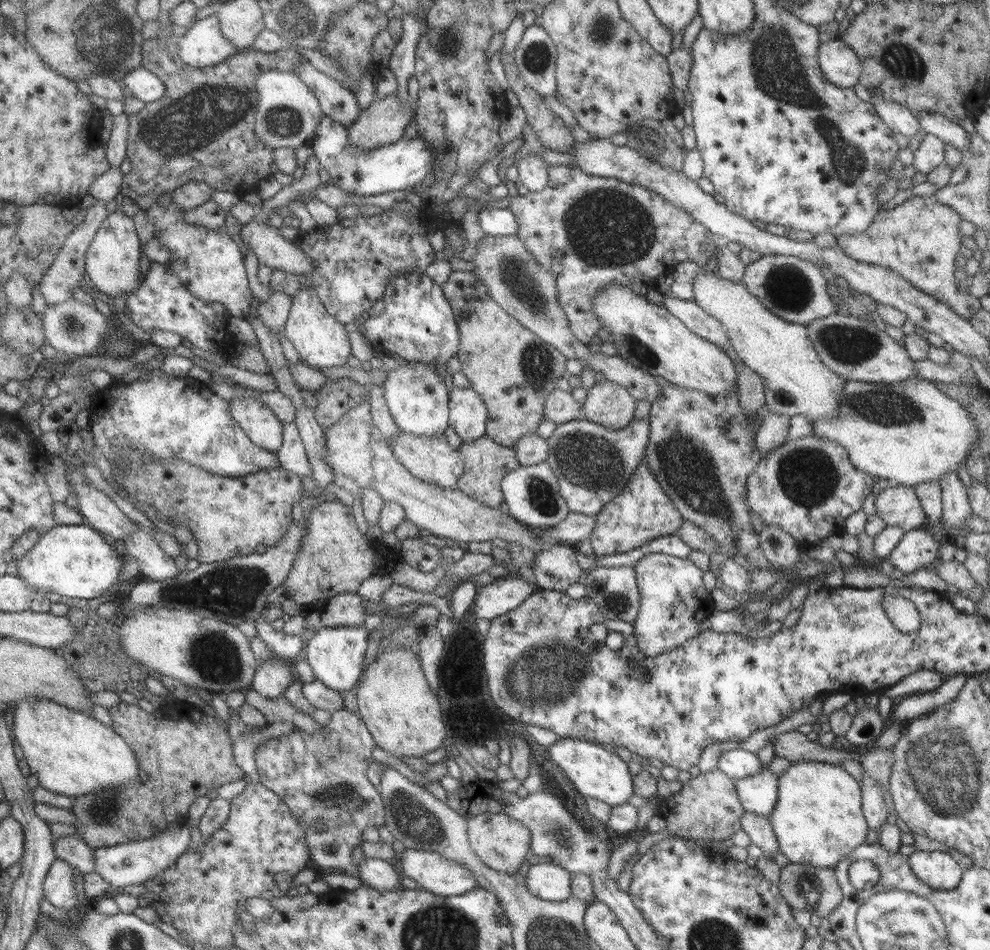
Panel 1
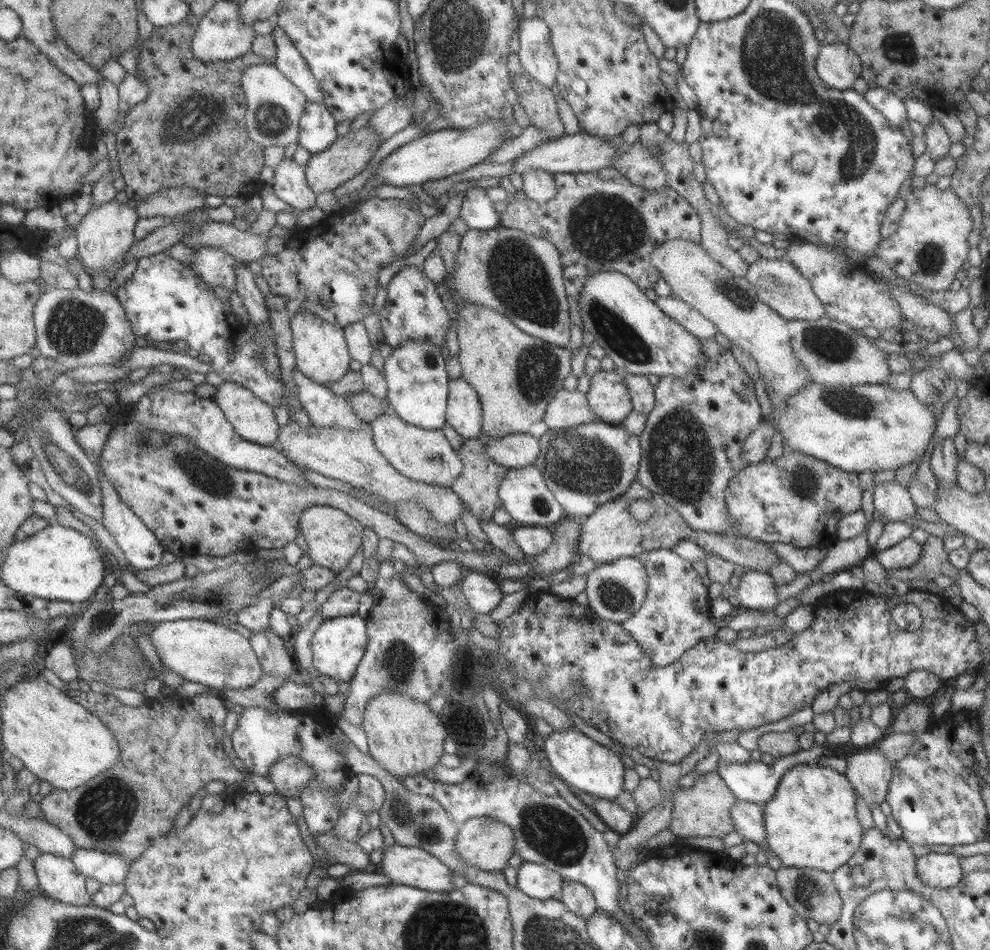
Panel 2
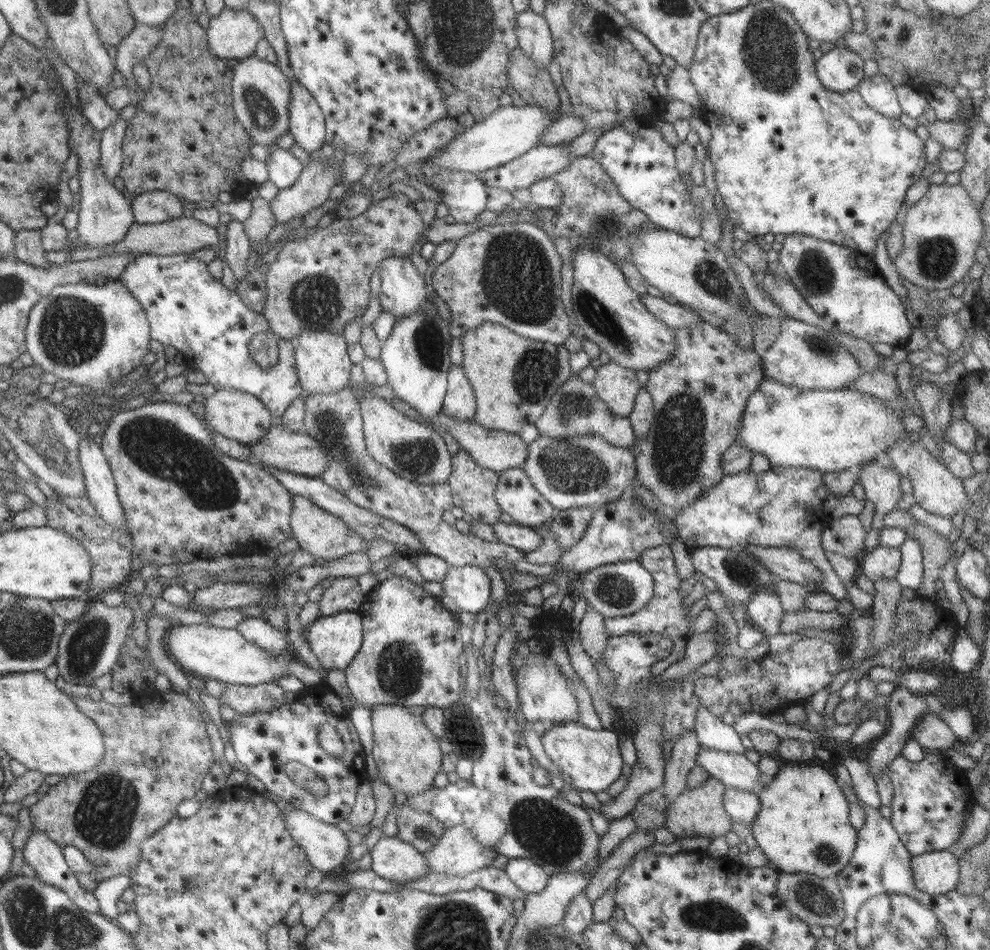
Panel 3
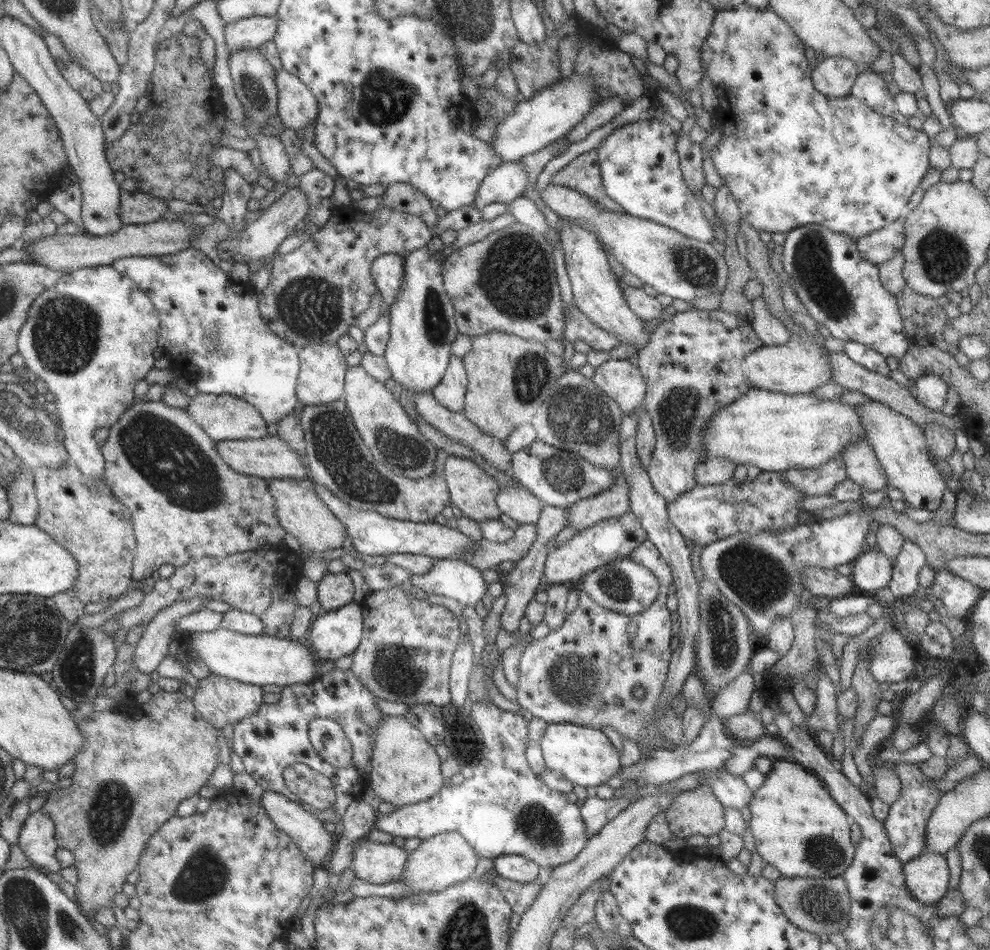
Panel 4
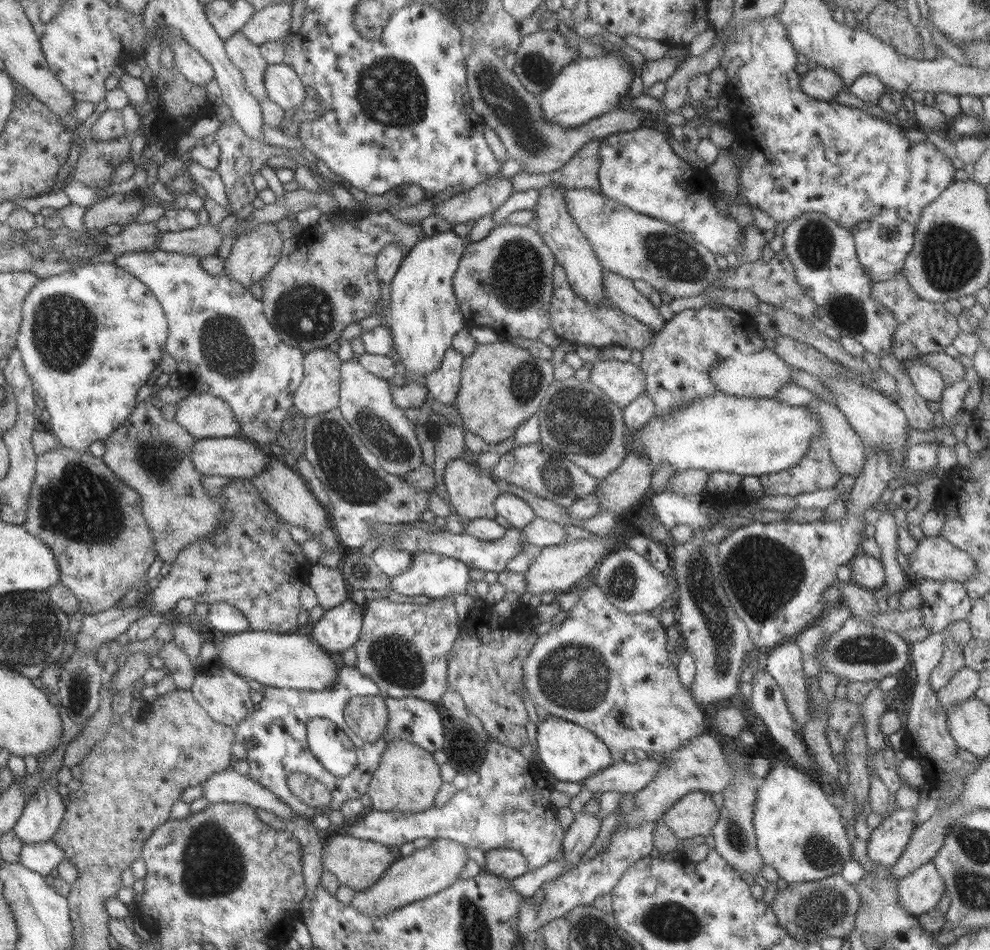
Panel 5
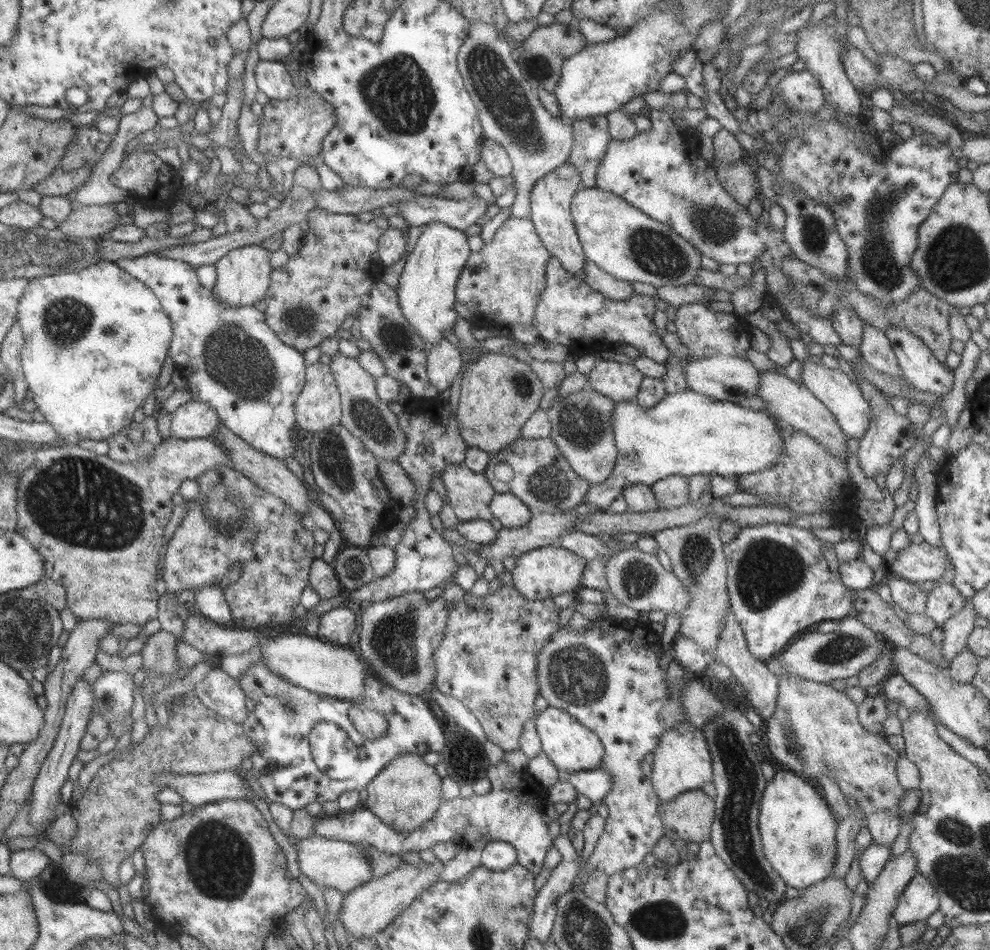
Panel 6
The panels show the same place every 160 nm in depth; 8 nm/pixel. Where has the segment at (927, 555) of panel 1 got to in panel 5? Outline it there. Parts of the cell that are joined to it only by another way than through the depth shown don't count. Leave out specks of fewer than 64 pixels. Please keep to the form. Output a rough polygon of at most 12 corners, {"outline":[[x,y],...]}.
{"outline":[[856,554],[850,581],[866,589],[885,584],[879,559]]}

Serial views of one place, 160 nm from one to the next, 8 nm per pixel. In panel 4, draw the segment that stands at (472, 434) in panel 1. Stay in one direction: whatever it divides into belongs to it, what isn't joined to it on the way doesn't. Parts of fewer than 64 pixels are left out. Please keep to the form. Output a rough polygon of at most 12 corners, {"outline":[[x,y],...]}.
{"outline":[[450,356],[430,390],[449,411],[461,411],[467,388],[462,358]]}

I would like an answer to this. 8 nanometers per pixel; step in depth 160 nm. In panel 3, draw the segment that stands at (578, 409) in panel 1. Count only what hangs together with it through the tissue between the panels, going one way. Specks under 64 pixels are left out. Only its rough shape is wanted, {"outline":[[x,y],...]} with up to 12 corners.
{"outline":[[569,377],[534,425],[539,436],[598,435],[635,442],[628,417],[612,413],[593,385]]}

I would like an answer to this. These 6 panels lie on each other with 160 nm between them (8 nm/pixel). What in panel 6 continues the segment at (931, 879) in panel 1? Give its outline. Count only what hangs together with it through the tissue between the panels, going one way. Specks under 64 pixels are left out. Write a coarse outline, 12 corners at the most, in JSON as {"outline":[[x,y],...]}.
{"outline":[[915,873],[899,895],[897,925],[926,921],[938,909],[927,877]]}

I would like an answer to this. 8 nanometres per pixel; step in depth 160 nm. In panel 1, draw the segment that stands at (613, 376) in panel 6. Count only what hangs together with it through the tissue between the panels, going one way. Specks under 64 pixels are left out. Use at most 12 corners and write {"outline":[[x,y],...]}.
{"outline":[[605,379],[586,390],[583,418],[607,430],[635,420],[625,388]]}

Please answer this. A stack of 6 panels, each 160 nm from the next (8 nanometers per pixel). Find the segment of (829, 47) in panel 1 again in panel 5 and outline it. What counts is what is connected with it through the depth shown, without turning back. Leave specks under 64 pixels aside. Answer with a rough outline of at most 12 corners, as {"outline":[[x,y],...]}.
{"outline":[[822,66],[800,75],[801,93],[833,101],[845,88],[836,72]]}

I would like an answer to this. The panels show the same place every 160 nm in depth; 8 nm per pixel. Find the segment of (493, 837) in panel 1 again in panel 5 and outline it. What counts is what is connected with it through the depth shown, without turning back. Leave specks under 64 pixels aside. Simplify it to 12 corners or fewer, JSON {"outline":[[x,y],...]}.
{"outline":[[446,838],[400,856],[350,904],[381,917],[459,879],[469,859]]}

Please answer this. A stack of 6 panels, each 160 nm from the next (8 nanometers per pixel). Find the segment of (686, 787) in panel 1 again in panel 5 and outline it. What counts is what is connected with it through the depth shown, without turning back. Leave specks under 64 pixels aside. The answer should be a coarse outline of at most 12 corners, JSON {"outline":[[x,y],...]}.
{"outline":[[709,793],[679,798],[660,818],[680,839],[709,836],[718,810]]}

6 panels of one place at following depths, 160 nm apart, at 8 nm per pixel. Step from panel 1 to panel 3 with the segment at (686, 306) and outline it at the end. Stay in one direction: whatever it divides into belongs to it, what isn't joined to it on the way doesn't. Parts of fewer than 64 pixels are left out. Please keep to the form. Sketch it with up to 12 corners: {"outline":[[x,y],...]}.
{"outline":[[647,293],[643,306],[668,326],[689,326],[699,315]]}

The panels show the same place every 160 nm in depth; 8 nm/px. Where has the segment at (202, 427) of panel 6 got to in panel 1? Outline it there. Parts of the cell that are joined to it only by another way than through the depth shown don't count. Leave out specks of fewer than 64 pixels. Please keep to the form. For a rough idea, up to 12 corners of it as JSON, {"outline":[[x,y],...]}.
{"outline":[[256,397],[228,400],[252,444],[279,450],[283,426]]}

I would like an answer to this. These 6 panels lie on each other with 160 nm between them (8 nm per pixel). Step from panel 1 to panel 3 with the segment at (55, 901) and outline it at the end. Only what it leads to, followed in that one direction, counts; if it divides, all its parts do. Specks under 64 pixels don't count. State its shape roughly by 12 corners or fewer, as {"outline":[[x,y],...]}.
{"outline":[[43,831],[27,837],[21,856],[41,882],[60,888],[80,910],[100,914],[79,886],[62,847]]}

